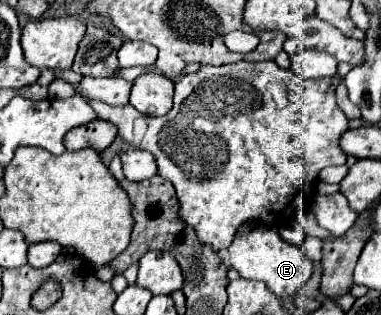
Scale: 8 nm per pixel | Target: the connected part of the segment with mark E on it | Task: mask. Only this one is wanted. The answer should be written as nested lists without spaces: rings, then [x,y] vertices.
[[[256,227],[242,237],[234,237],[232,245],[228,247],[230,267],[234,267],[240,273],[240,277],[244,277],[244,279],[264,281],[266,287],[276,297],[296,295],[302,289],[302,285],[312,277],[312,261],[302,255],[300,247],[294,247],[294,245],[286,247],[286,245],[288,243],[284,239],[280,239],[276,229]]]

